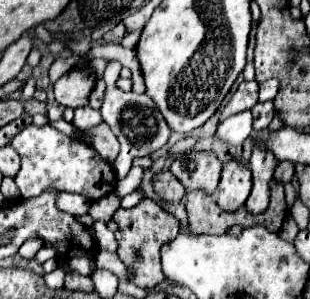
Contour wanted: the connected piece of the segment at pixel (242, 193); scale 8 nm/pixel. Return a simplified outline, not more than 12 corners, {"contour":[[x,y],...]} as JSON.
{"contour":[[248,165],[222,167],[216,203],[234,213],[252,189]]}

